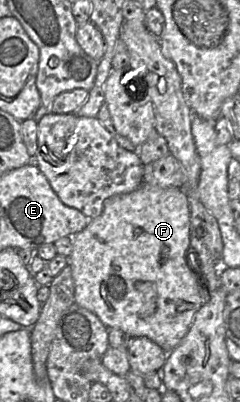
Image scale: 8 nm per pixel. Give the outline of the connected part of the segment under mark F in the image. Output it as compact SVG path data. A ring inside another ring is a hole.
M143 183L130 193L109 198L105 202L103 211L96 218L87 221L87 226L80 232L68 237L71 237L72 243L72 252L68 257L68 263L72 270L75 303L96 314L108 328L118 328L132 338L147 337L166 352L173 350L189 331L196 312L209 299L207 289L189 267L186 258L190 244L190 194L185 188L160 188Z

